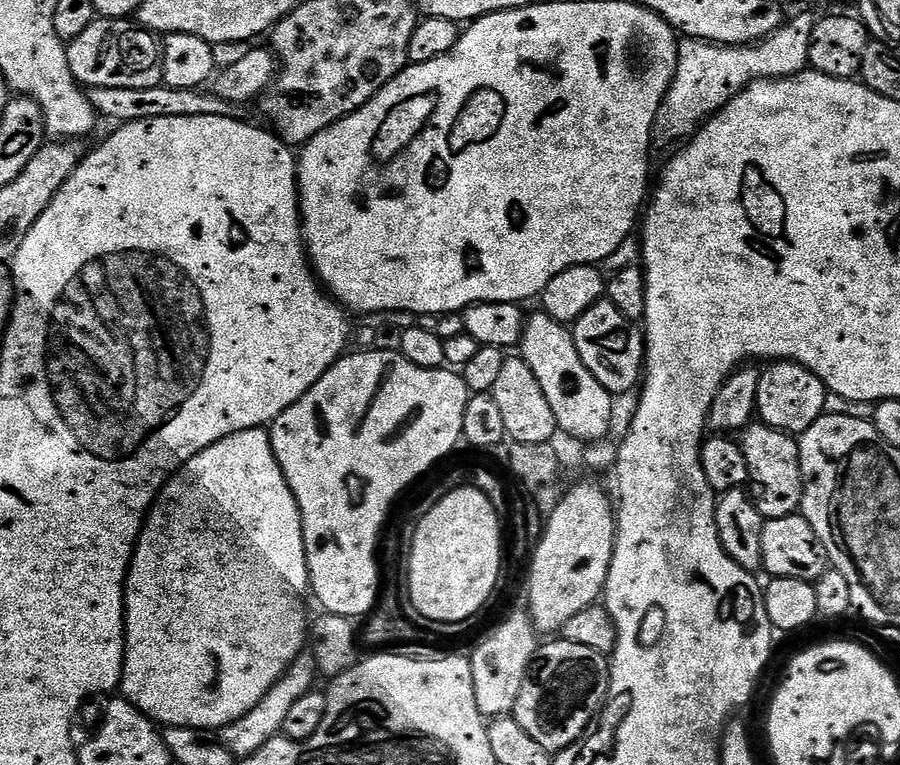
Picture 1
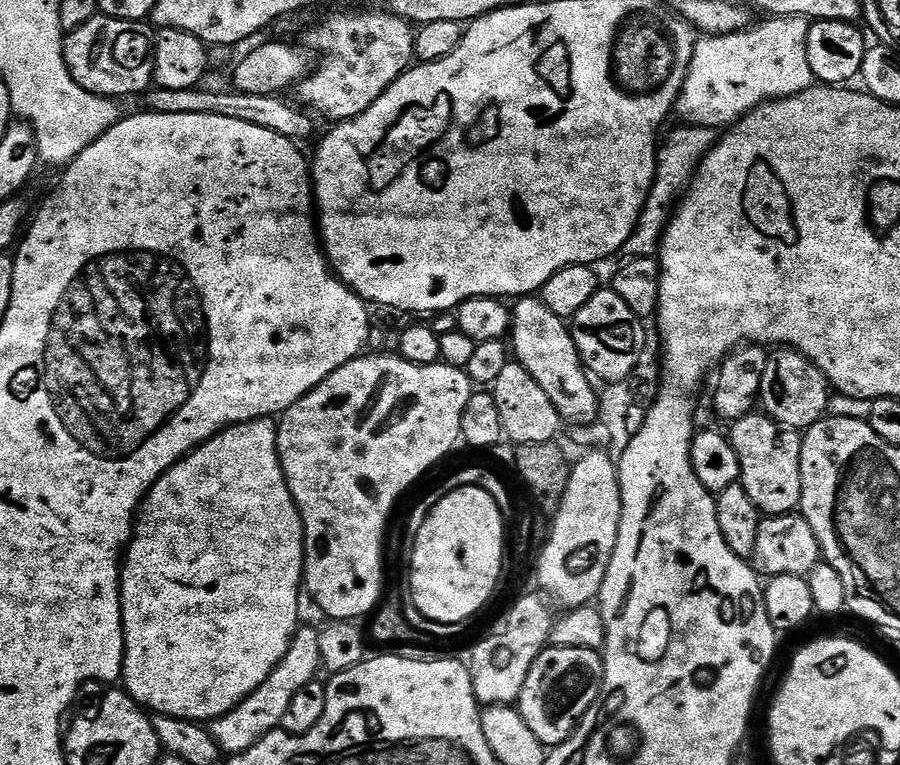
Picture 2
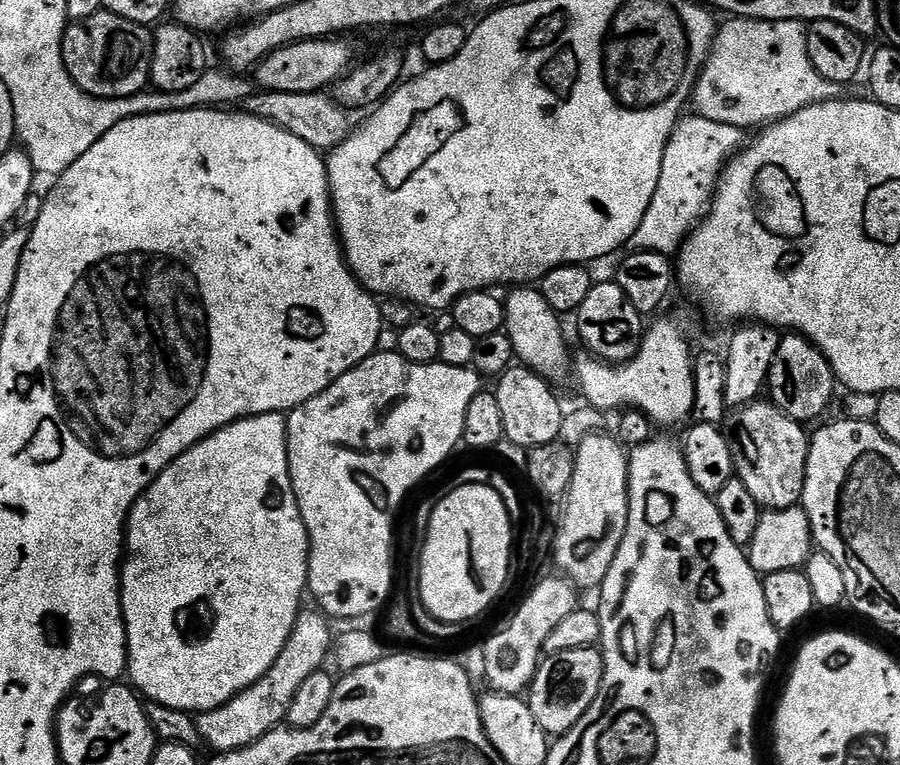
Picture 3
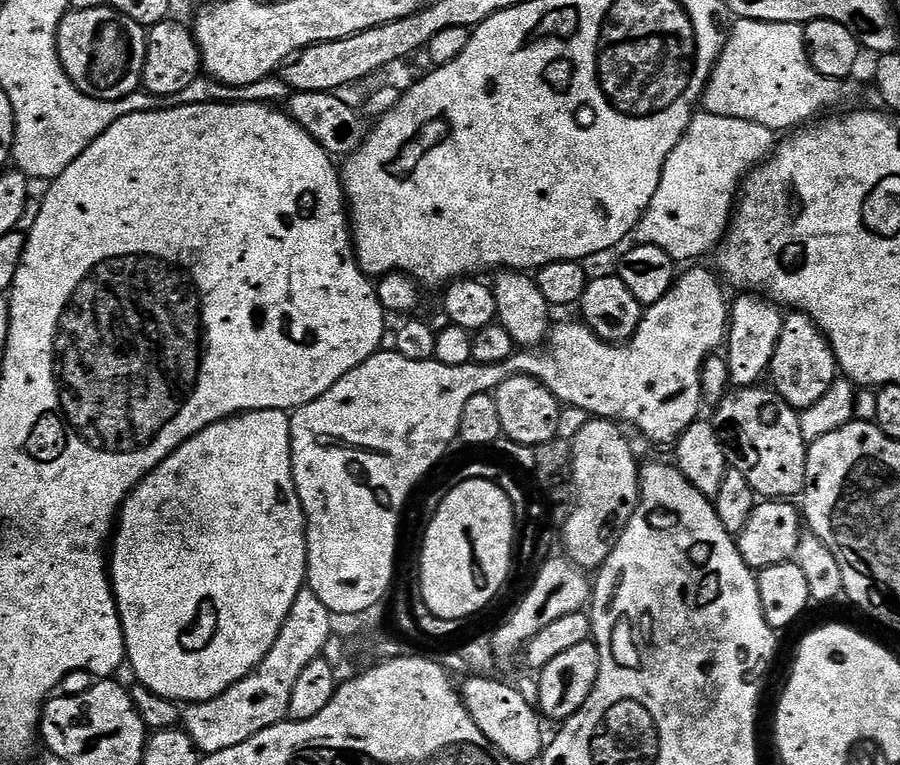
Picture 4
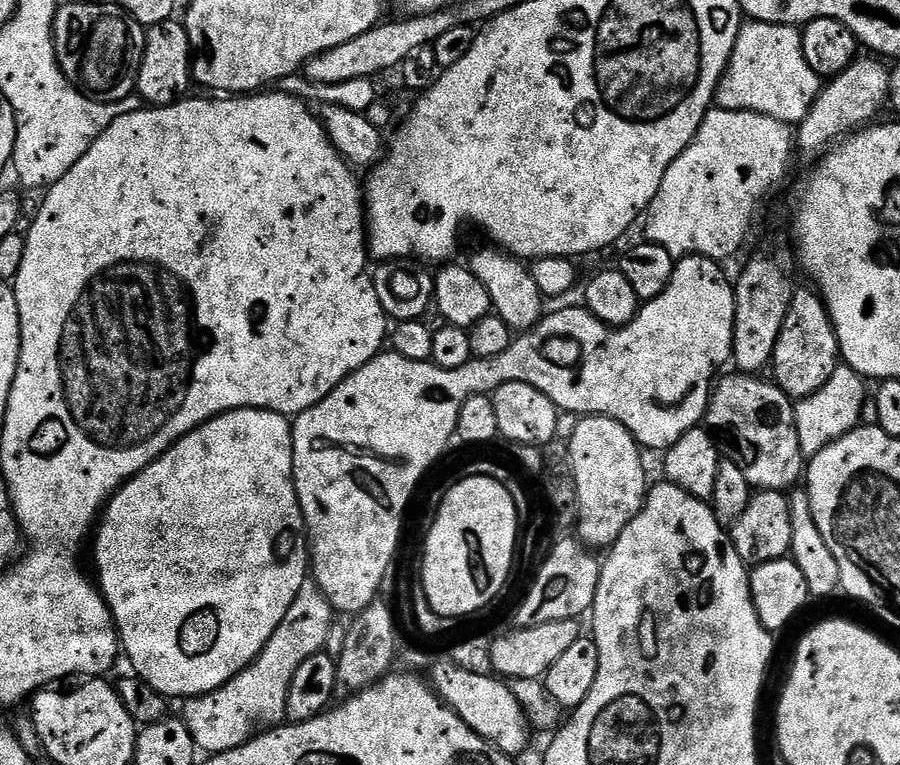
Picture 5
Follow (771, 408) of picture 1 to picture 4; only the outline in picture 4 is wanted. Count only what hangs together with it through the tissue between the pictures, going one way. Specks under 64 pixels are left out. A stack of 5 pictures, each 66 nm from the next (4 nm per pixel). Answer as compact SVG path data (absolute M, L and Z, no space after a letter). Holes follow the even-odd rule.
M789 311L784 316L782 334L774 350L770 369L771 387L790 407L803 410L814 406L826 390L838 379L836 355L828 347L828 340L820 333L820 328L804 312Z

